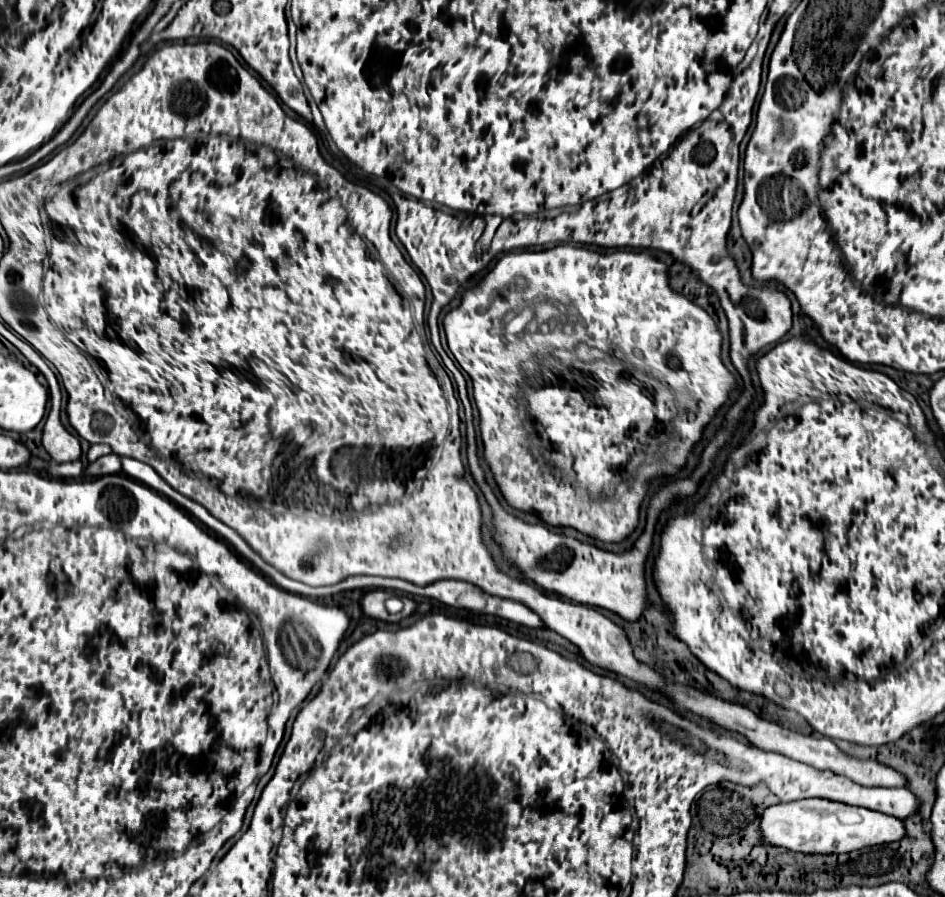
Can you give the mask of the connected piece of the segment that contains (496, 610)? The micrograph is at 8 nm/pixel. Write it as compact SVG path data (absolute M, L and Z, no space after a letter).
M485 595L485 599L487 599L485 613L497 615L497 617L509 619L513 623L533 627L533 629L543 627L543 621L539 619L539 615L533 613L531 609L527 609L523 603L517 603L511 599L501 599L501 597L491 597L491 595Z

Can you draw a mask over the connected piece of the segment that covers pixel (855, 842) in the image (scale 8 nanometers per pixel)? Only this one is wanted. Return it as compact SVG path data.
M801 799L765 809L761 815L761 835L765 845L779 845L791 851L849 853L869 845L899 841L905 835L905 827L899 819L869 811L865 807L849 807L829 799Z

